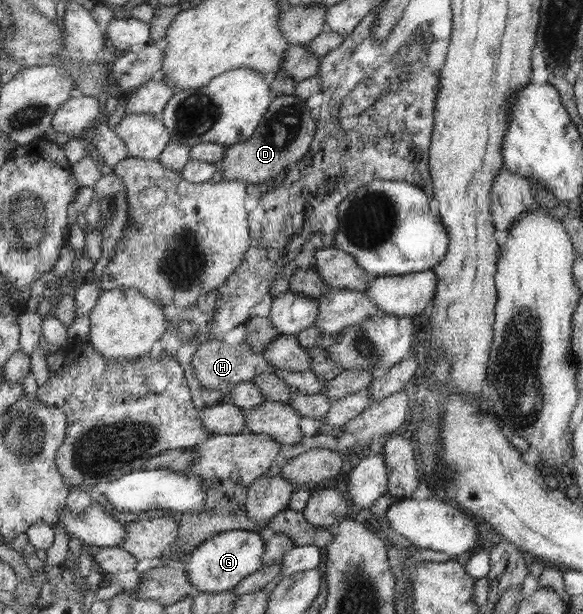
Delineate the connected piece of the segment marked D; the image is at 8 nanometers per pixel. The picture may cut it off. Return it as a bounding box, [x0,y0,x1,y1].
[217,94,318,187]

